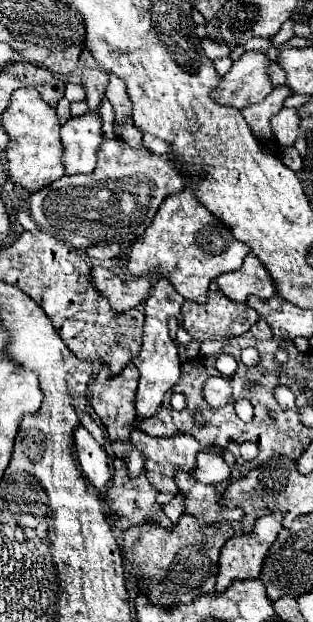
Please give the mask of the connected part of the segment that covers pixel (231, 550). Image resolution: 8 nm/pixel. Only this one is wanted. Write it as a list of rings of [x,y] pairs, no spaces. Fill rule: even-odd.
[[[271,513],[267,517],[261,517],[255,521],[255,531],[251,531],[251,535],[235,535],[231,537],[223,549],[221,549],[221,557],[219,557],[219,577],[217,577],[217,583],[215,583],[215,593],[223,593],[231,581],[235,579],[255,579],[259,577],[261,573],[261,567],[263,567],[263,559],[271,547],[271,543],[277,539],[277,533],[283,529],[281,527],[281,517],[277,513]]]

